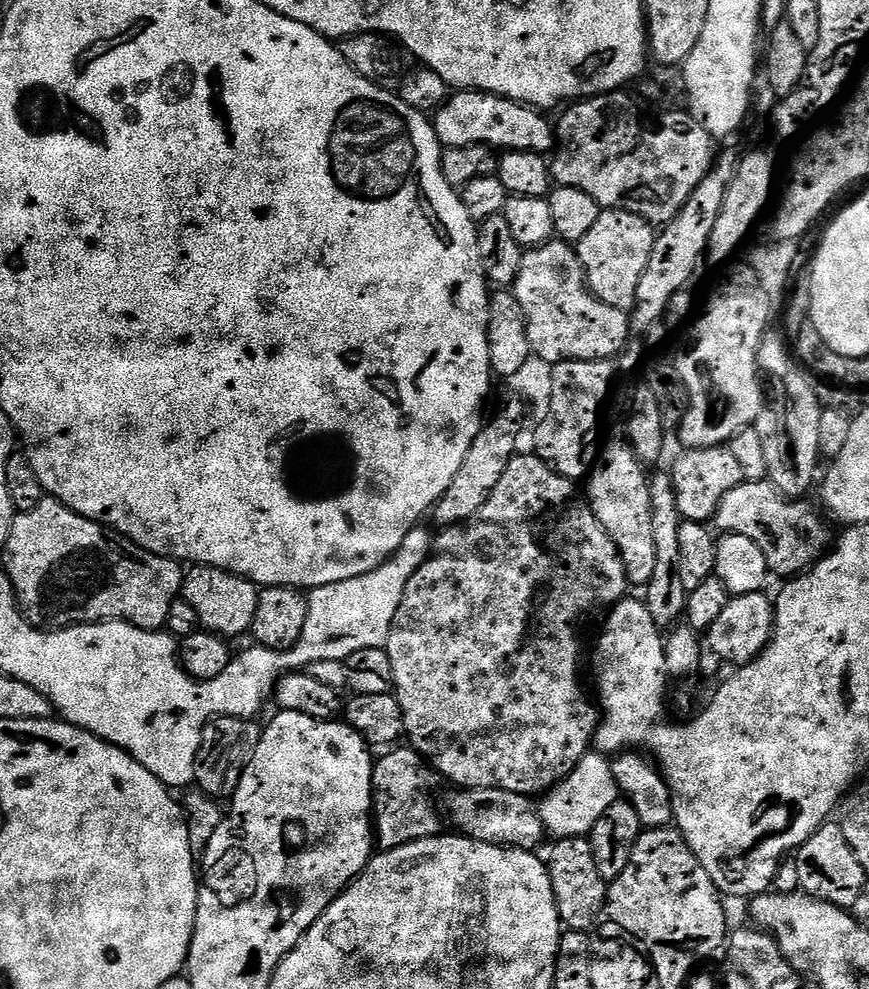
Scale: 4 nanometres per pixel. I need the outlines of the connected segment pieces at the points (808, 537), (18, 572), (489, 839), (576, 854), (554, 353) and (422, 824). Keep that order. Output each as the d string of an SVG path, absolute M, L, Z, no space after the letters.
M749 480L734 486L718 506L714 517L724 534L745 536L758 542L758 550L766 554L769 573L783 578L795 578L808 571L821 556L829 551L834 536L828 533L828 524L808 504L787 500L776 493L776 488L764 480Z
M51 498L40 500L34 510L17 511L13 515L2 552L2 568L12 583L18 607L24 619L41 630L121 620L147 632L158 632L167 625L170 606L181 595L186 584L186 572L180 569L183 568L181 561L153 552L142 552L135 544L117 538L104 525L79 516L59 500Z
M470 788L452 790L442 800L442 812L461 836L472 840L496 844L499 848L520 848L523 852L536 852L546 837L546 829L533 797L514 794L497 788Z
M566 836L557 839L555 843L548 856L546 855L546 863L561 925L574 932L587 933L604 911L604 901L608 898L608 884L602 878L602 874L598 874L591 839Z
M553 238L538 248L527 249L520 257L514 295L524 315L528 347L549 365L561 362L608 362L625 351L624 344L630 337L630 316L623 308L612 308L597 300L583 283L572 284L581 279L582 269L573 245Z
M401 746L393 747L391 750L385 751L388 752L384 757L377 759L372 766L372 818L374 821L374 840L381 849L387 850L390 848L397 848L398 846L406 846L410 842L418 842L419 840L425 840L431 836L441 835L442 828L440 828L440 820L442 824L442 816L438 811L438 804L432 801L432 795L436 792L436 780L438 781L438 776L435 771L426 763L423 756L416 751L415 748L411 746Z

